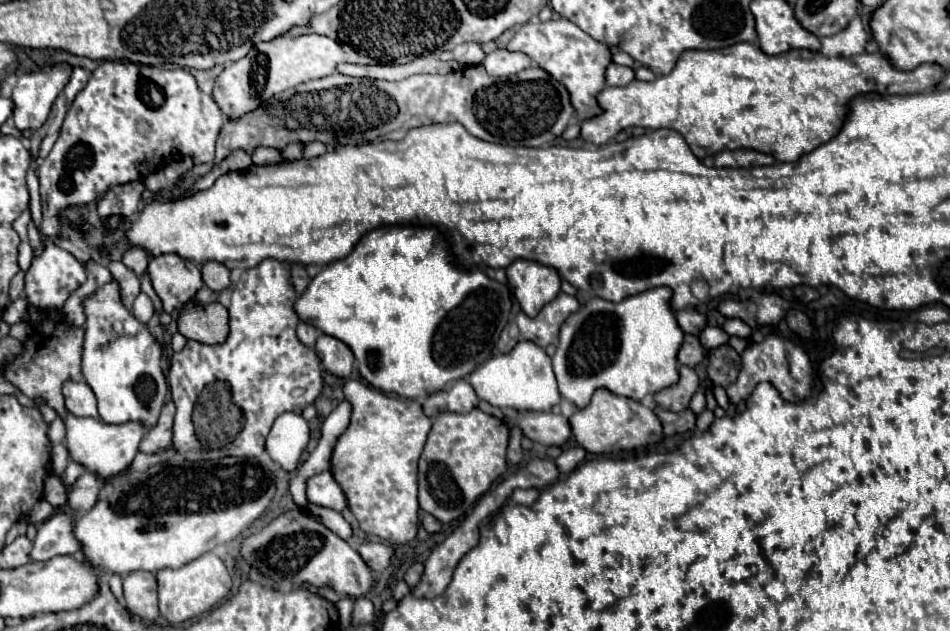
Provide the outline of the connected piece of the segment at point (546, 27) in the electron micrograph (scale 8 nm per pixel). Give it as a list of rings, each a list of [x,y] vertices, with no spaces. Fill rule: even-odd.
[[[556,19],[546,23],[526,23],[518,29],[516,37],[508,43],[510,51],[524,51],[530,55],[540,69],[550,73],[558,83],[566,85],[570,93],[570,103],[574,105],[574,111],[578,115],[578,121],[592,119],[600,115],[600,105],[596,101],[596,95],[606,85],[606,67],[612,63],[610,49],[604,43],[594,41],[588,33],[578,29],[572,21]]]

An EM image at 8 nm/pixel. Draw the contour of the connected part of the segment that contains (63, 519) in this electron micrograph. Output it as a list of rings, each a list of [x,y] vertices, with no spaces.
[[[56,513],[38,527],[30,557],[34,561],[48,561],[56,555],[72,555],[82,549],[74,537],[74,517],[70,513]]]

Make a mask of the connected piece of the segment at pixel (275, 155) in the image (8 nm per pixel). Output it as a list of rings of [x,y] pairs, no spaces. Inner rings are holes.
[[[258,147],[252,155],[252,163],[254,165],[278,165],[278,163],[282,163],[282,155],[278,149]]]

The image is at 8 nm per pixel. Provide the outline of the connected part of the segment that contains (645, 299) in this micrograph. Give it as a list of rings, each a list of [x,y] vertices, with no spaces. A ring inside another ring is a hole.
[[[666,287],[648,289],[644,293],[626,297],[620,303],[594,297],[584,307],[580,307],[578,313],[572,313],[568,321],[562,325],[558,349],[552,357],[560,393],[568,401],[572,401],[574,407],[586,407],[590,403],[592,393],[598,387],[606,387],[614,395],[642,401],[646,395],[654,395],[656,391],[674,385],[678,381],[676,355],[682,345],[684,333],[676,321],[674,309],[670,309],[670,297],[672,297],[672,289]]]

